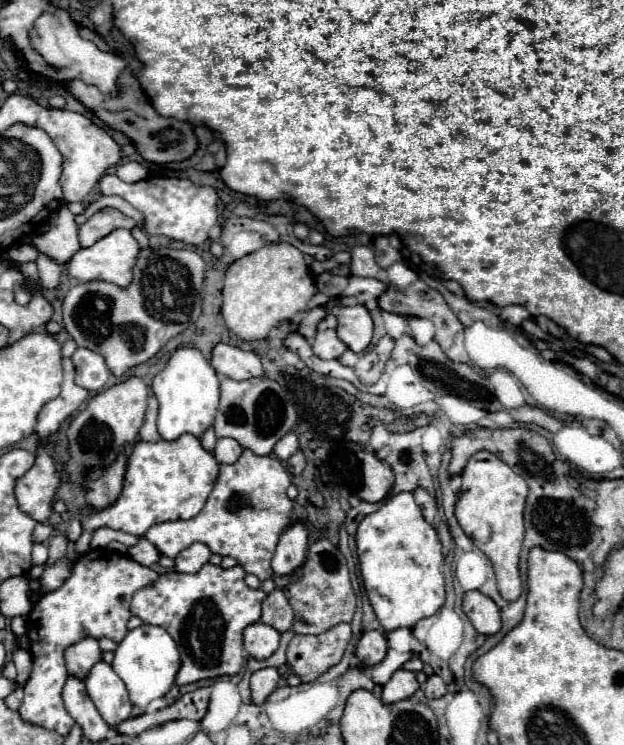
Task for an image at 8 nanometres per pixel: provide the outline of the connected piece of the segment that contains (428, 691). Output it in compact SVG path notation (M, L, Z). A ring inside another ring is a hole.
M431 675L427 679L427 685L425 685L425 697L427 699L437 699L437 697L443 697L445 693L447 693L445 681L439 675Z

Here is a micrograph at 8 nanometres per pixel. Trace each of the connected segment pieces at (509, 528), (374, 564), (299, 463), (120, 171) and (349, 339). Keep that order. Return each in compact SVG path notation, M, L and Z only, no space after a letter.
M489 451L475 453L461 473L463 487L457 501L457 521L471 541L489 557L497 575L497 589L505 601L521 595L519 553L523 545L523 509L527 499L527 483L507 463Z
M413 493L389 497L379 511L359 523L357 555L369 603L385 633L413 627L419 619L431 617L443 607L445 583L441 573L441 543L437 531L423 519L421 509L415 505Z
M297 451L293 457L287 459L285 467L287 467L287 471L289 471L291 475L299 475L299 473L305 469L305 455L303 455L301 451Z
M127 161L127 163L121 163L117 165L115 169L115 175L119 179L123 179L125 183L135 183L135 181L141 181L147 177L147 169L135 161Z
M363 305L337 307L335 315L339 319L337 325L339 339L355 353L365 351L373 337L373 319L369 311Z

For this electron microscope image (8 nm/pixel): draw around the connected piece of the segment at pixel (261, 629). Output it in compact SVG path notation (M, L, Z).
M253 623L245 629L243 633L243 645L245 645L245 651L253 657L253 659L267 659L269 655L273 655L279 647L279 633L265 625L265 623Z

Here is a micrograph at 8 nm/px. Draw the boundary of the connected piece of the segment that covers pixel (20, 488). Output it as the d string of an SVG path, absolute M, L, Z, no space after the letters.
M47 449L37 453L35 465L17 481L15 495L19 507L35 521L45 523L53 511L53 497L59 487L59 473Z

